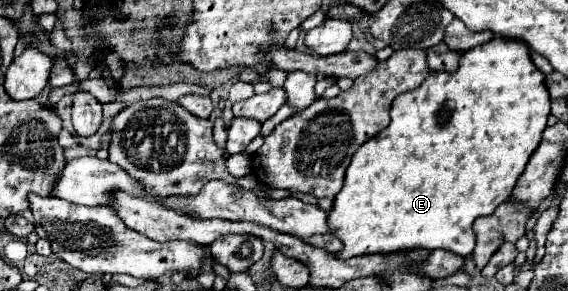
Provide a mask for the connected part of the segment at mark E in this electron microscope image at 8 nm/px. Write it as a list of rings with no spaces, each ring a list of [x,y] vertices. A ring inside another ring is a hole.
[[[494,37],[492,41],[466,51],[460,59],[456,73],[430,73],[418,89],[402,93],[402,95],[398,95],[398,99],[394,99],[392,109],[390,109],[390,117],[392,117],[390,125],[386,129],[382,129],[374,139],[366,141],[354,153],[354,159],[346,169],[344,187],[334,197],[334,205],[328,211],[328,227],[342,241],[342,249],[338,253],[334,253],[334,257],[348,259],[348,257],[366,255],[366,253],[394,253],[394,251],[404,251],[404,249],[408,249],[408,251],[410,249],[446,249],[456,255],[462,255],[462,257],[470,255],[474,251],[474,243],[476,243],[476,237],[472,233],[474,219],[480,215],[492,215],[500,203],[510,199],[520,173],[524,171],[534,149],[540,145],[540,139],[542,139],[540,135],[546,127],[548,115],[550,115],[550,95],[544,85],[544,73],[540,73],[534,67],[534,63],[528,55],[528,49],[524,47],[524,43],[520,43],[516,39]]]

